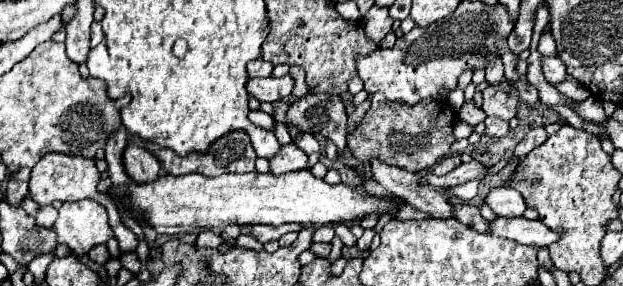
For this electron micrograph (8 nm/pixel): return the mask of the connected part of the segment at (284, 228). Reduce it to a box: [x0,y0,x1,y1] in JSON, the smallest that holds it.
[243,223,303,243]

